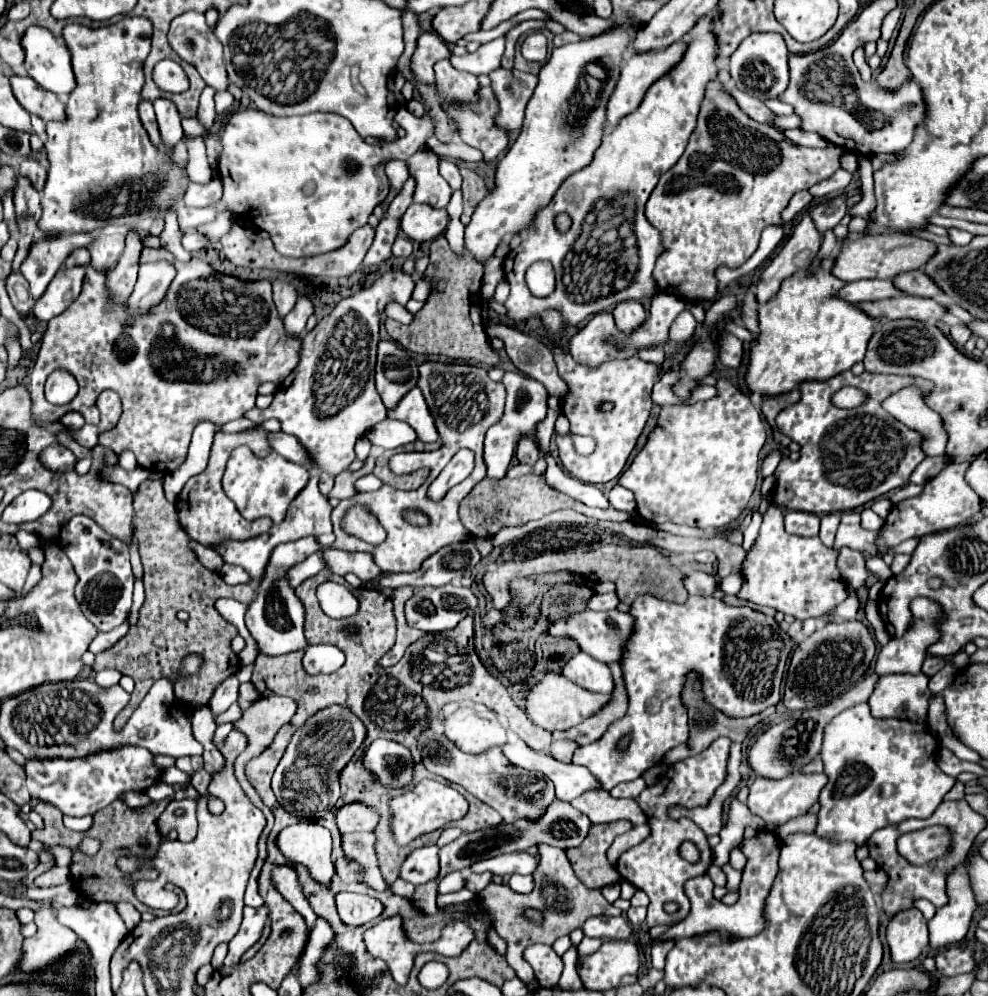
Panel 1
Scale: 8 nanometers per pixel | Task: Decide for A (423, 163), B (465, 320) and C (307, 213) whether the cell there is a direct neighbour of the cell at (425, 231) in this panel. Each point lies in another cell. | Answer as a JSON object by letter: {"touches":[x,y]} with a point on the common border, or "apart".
{"A":{"touches":[428,204]},"B":{"touches":[436,236]},"C":"apart"}

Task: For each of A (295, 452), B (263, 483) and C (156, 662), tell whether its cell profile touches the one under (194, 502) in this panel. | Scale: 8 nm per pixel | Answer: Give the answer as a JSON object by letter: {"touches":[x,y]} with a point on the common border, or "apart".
{"A":{"touches":[267,440]},"B":{"touches":[229,497]},"C":{"touches":[179,522]}}

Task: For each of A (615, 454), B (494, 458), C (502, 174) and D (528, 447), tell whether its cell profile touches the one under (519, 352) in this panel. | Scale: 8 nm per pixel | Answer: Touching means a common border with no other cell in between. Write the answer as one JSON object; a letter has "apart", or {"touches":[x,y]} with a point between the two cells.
{"A":{"touches":[559,373]},"B":{"touches":[533,378]},"C":"apart","D":"apart"}

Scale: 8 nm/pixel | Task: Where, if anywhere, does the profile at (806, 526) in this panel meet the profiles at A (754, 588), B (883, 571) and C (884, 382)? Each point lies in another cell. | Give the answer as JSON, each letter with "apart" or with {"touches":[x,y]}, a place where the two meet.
{"A":{"touches":[794,534]},"B":"apart","C":{"touches":[804,511]}}

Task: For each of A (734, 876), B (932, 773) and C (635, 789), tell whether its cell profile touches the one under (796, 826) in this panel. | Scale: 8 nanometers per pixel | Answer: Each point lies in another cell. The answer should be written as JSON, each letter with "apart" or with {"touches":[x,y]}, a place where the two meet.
{"A":"apart","B":{"touches":[817,823]},"C":"apart"}

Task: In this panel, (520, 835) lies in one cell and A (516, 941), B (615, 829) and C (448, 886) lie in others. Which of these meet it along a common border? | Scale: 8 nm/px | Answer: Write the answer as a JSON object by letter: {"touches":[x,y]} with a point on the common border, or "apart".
{"A":{"touches":[550,844]},"B":{"touches":[583,840]},"C":{"touches":[451,871]}}

